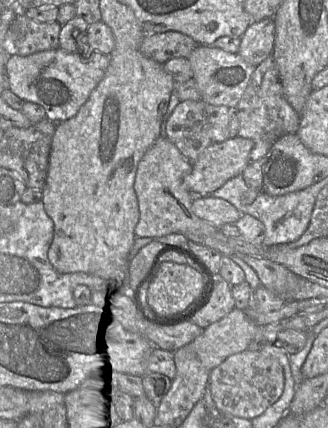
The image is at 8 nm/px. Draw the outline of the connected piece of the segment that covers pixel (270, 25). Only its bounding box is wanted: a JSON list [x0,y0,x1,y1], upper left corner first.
[238,18,275,67]

